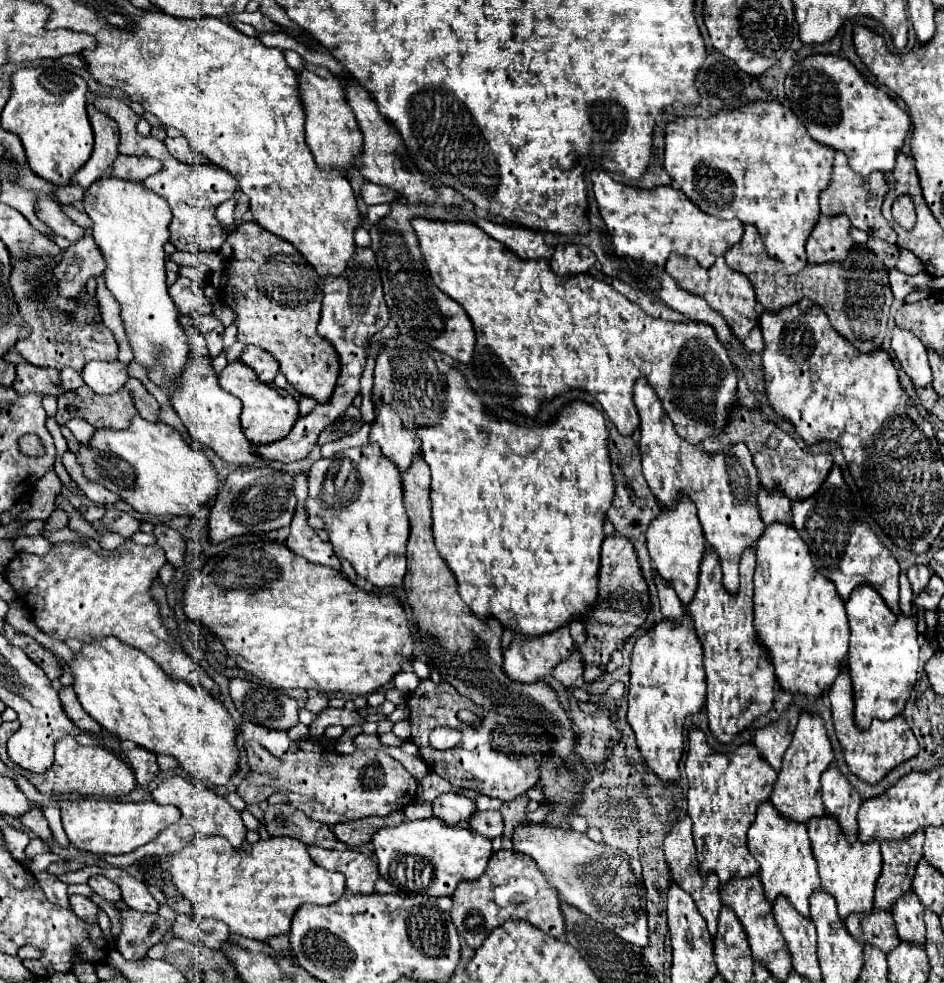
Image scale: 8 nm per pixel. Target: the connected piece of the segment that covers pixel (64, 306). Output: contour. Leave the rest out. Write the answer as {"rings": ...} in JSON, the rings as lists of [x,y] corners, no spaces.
{"rings":[[[14,257],[12,259],[12,277],[10,277],[10,285],[14,295],[18,297],[18,311],[22,313],[24,321],[32,327],[32,335],[24,341],[16,343],[16,351],[30,363],[36,367],[52,367],[62,371],[64,367],[72,367],[74,371],[82,371],[86,363],[100,359],[100,361],[116,361],[118,355],[118,343],[114,341],[114,335],[110,333],[110,329],[102,323],[102,315],[100,315],[100,307],[98,303],[82,303],[80,297],[76,299],[64,299],[58,295],[58,287],[56,287],[56,279],[54,279],[54,259],[50,257]]]}

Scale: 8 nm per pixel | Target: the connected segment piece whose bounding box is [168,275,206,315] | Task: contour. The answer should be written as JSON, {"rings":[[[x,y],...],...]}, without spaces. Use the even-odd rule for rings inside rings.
{"rings":[[[182,275],[176,279],[176,283],[168,291],[170,291],[170,297],[172,297],[174,305],[184,315],[194,313],[200,305],[206,303],[206,297],[198,289],[194,289],[194,285],[188,277],[182,277]]]}

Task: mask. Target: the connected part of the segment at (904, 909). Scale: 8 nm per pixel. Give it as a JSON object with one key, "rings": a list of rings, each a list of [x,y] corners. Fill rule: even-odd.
{"rings":[[[906,893],[892,909],[892,917],[898,929],[900,941],[908,943],[926,943],[926,927],[924,927],[924,907],[920,905],[914,893]]]}

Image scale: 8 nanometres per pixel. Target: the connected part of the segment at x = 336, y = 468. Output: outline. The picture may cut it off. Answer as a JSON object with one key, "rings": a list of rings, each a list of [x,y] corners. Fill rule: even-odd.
{"rings":[[[378,445],[376,449],[352,449],[348,457],[318,459],[310,469],[310,489],[304,509],[308,513],[308,523],[312,527],[322,527],[328,531],[330,545],[338,559],[350,561],[354,571],[374,587],[400,587],[406,573],[406,541],[408,541],[408,517],[402,505],[402,483],[400,473],[382,457]]]}

